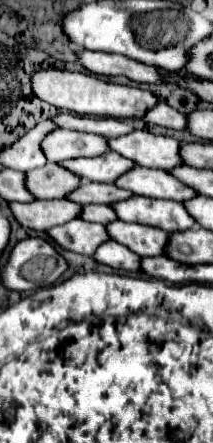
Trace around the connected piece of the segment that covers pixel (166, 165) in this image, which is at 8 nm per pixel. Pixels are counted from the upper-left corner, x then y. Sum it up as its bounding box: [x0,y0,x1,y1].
[109,131,185,171]

